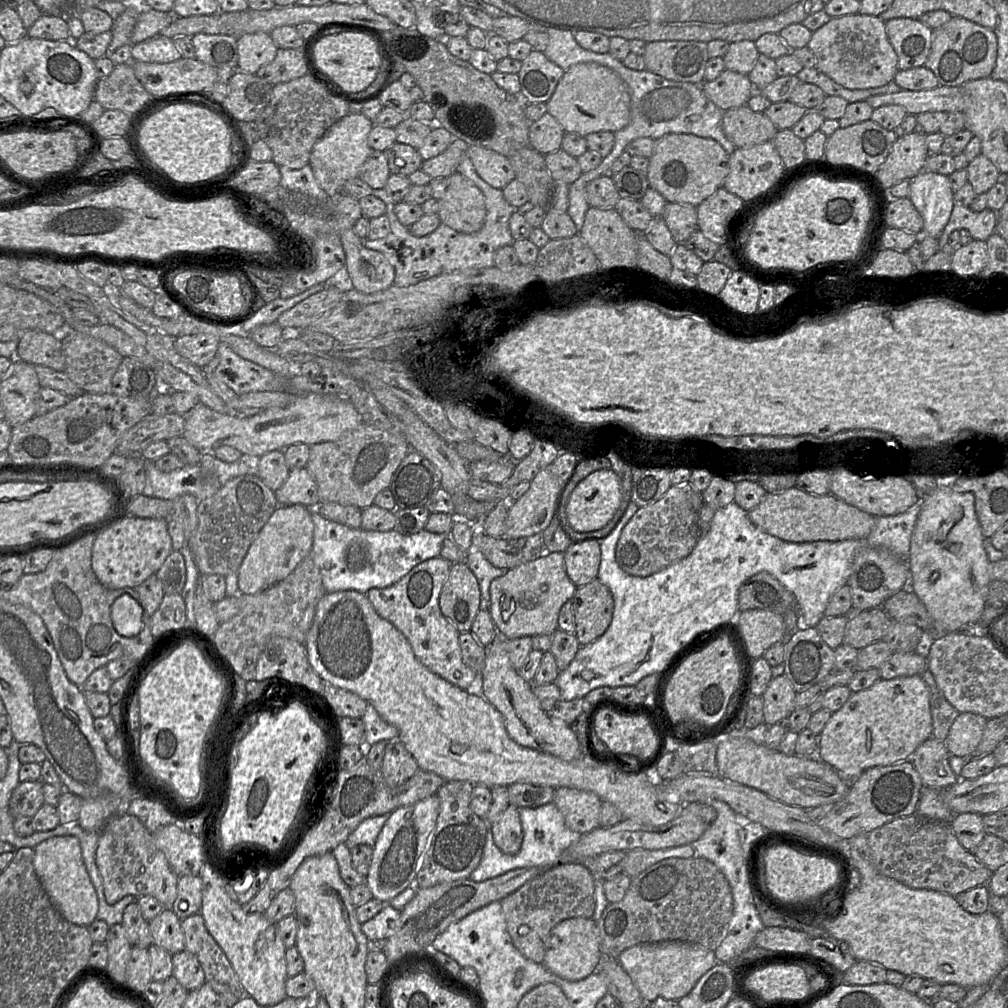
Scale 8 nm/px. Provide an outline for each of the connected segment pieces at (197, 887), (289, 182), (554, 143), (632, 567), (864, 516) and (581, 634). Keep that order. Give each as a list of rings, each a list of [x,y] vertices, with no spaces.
[[[180,875],[177,896],[172,911],[182,921],[192,914],[199,913],[202,906],[204,879],[201,875]]]
[[[309,164],[300,169],[279,166],[279,171],[281,174],[280,185],[284,188],[306,193],[320,202],[328,201],[329,196],[318,184]]]
[[[546,112],[529,124],[529,145],[539,153],[546,155],[561,149],[565,131],[558,121]]]
[[[691,483],[671,486],[655,503],[640,507],[623,528],[616,545],[618,565],[628,574],[645,577],[685,558],[700,538],[702,492]]]
[[[793,486],[778,493],[766,493],[760,502],[748,511],[748,517],[753,524],[773,536],[784,541],[802,543],[866,538],[876,524],[876,517],[881,516],[864,512],[831,493],[816,495]]]
[[[597,578],[576,587],[572,597],[574,634],[582,646],[599,638],[607,630],[612,620],[614,600],[610,589]]]

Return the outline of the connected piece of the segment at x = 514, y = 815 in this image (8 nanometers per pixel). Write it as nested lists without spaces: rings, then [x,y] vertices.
[[[509,804],[489,826],[496,846],[505,854],[516,854],[522,844],[523,830],[518,808]]]

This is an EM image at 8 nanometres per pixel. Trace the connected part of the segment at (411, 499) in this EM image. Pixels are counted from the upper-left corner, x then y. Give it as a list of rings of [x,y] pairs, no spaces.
[[[410,449],[394,471],[388,488],[398,508],[412,508],[424,506],[438,487],[438,469],[421,453]]]

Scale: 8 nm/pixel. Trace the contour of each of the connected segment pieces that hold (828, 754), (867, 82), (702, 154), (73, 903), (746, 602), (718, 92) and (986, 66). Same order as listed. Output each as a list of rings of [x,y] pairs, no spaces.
[[[921,675],[877,680],[871,687],[854,692],[843,706],[833,712],[818,735],[816,757],[833,767],[848,782],[863,771],[876,766],[890,766],[909,760],[914,751],[932,737],[933,720],[930,708],[932,691]]]
[[[861,13],[832,17],[812,32],[807,47],[816,57],[816,68],[848,89],[881,87],[894,82],[898,59],[887,33],[885,21],[878,16]]]
[[[669,133],[654,140],[647,179],[649,186],[659,191],[667,202],[697,207],[723,186],[723,181],[729,173],[729,154],[717,141],[683,133]]]
[[[71,835],[55,836],[33,849],[34,870],[51,903],[66,921],[88,927],[96,920],[98,897],[86,871],[78,838]]]
[[[762,571],[748,578],[738,591],[738,611],[763,609],[783,615],[788,609],[795,608],[796,599],[791,591],[783,586],[770,573]]]
[[[726,68],[712,81],[704,81],[702,89],[706,97],[722,111],[747,105],[755,93],[755,87],[747,74]]]
[[[952,17],[932,31],[930,53],[924,66],[934,73],[940,86],[961,86],[991,75],[997,59],[997,38],[991,30],[965,18]]]

